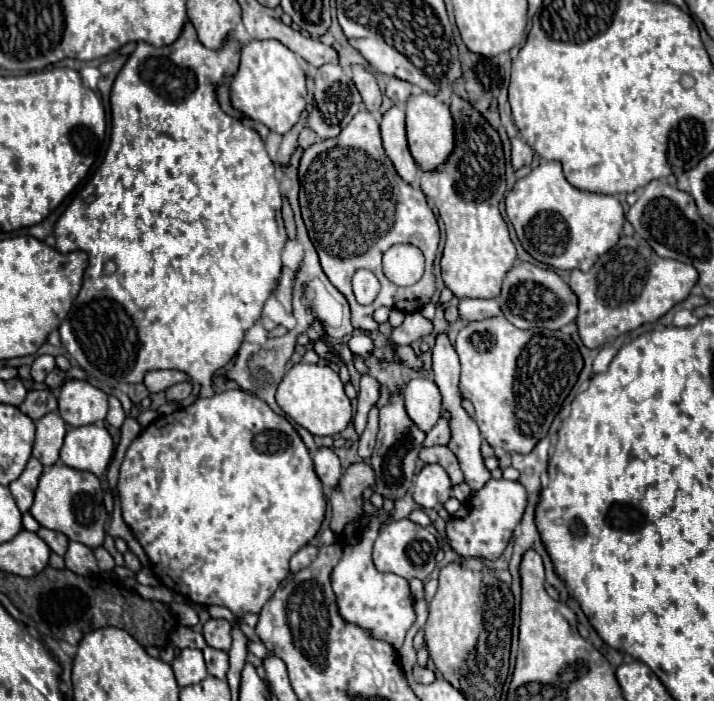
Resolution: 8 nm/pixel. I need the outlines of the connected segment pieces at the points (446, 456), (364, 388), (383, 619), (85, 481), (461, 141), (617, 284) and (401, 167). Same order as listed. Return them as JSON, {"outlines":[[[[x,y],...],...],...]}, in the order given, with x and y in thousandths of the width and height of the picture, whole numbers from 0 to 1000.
{"outlines":[[[[615,635],[615,638],[592,638],[587,643],[587,655],[592,660],[615,660],[626,672],[626,678],[632,680],[634,692],[648,686],[648,672],[643,666],[643,658],[640,658],[637,646],[629,638],[620,638],[620,635]]],[[[508,535],[506,538],[506,552],[503,552],[503,563],[500,563],[500,589],[494,595],[500,621],[508,618],[520,581],[528,578],[531,555],[534,555],[534,546],[528,541],[522,541],[517,535]]],[[[517,715],[511,718],[511,732],[520,738],[520,746],[508,755],[503,755],[486,775],[480,777],[480,795],[464,815],[464,837],[472,852],[475,877],[511,900],[522,912],[536,912],[550,926],[562,926],[570,900],[581,889],[581,857],[573,840],[573,829],[567,829],[559,820],[550,817],[531,817],[520,800],[520,783],[522,772],[528,769],[528,757],[542,740],[534,726],[522,723]]],[[[77,660],[74,666],[66,666],[49,698],[49,715],[41,732],[57,752],[83,757],[97,772],[119,775],[127,783],[141,780],[147,772],[147,749],[153,735],[144,720],[141,689],[125,672],[102,672],[99,666],[91,666],[91,660]]],[[[634,136],[632,161],[640,193],[634,227],[615,244],[590,250],[590,272],[609,290],[626,332],[618,367],[618,395],[640,427],[696,427],[710,387],[724,372],[721,350],[699,304],[699,287],[707,278],[704,210],[696,187],[640,136]]],[[[870,338],[822,389],[800,387],[797,409],[811,427],[808,466],[819,495],[845,495],[850,484],[926,455],[940,438],[959,429],[976,404],[971,378],[923,367],[901,341]]],[[[550,150],[534,170],[534,198],[542,224],[553,235],[562,255],[570,261],[578,261],[587,241],[578,233],[578,224],[573,221],[570,198],[567,198],[567,158],[556,150]]]]}

